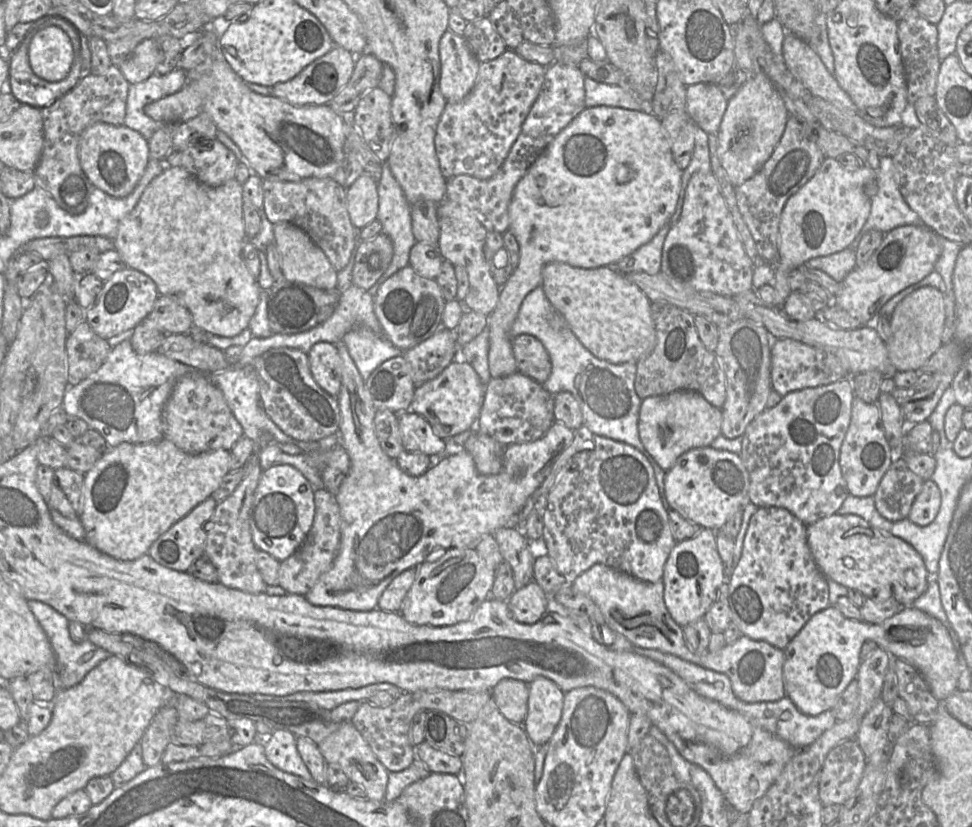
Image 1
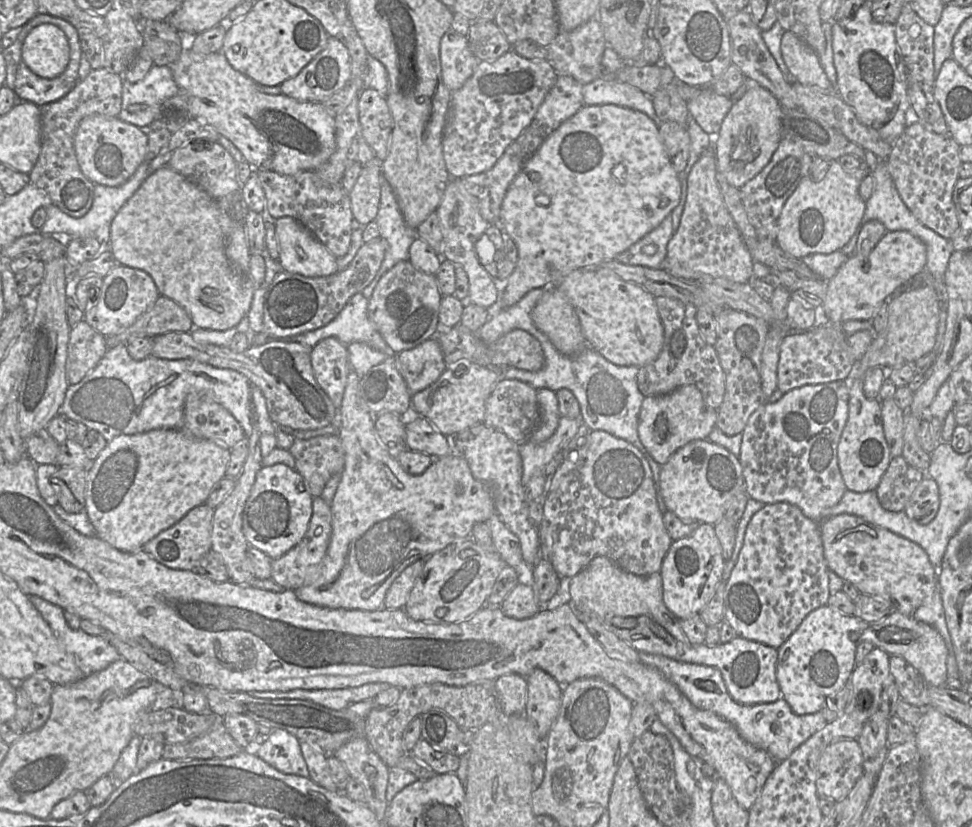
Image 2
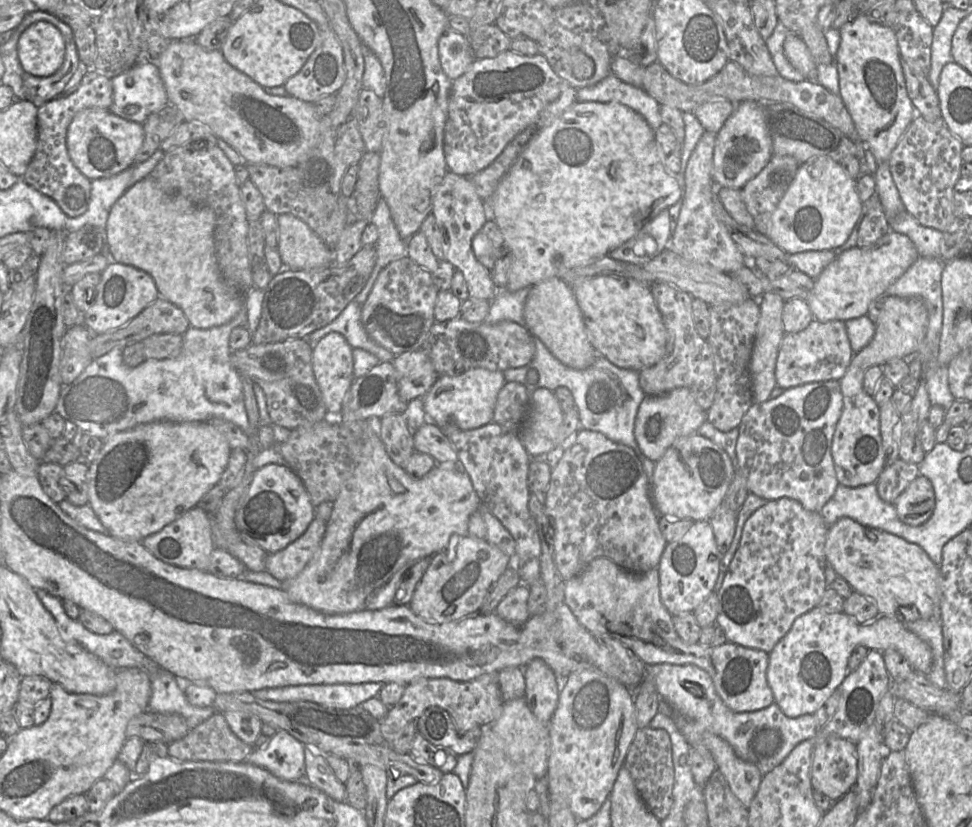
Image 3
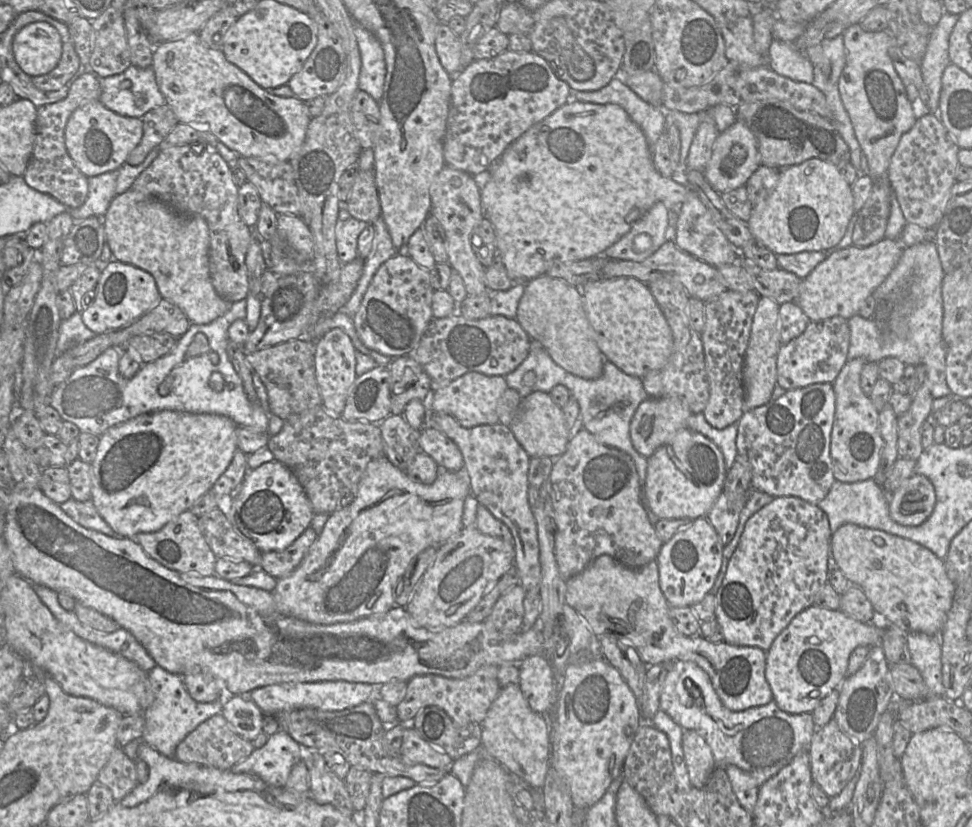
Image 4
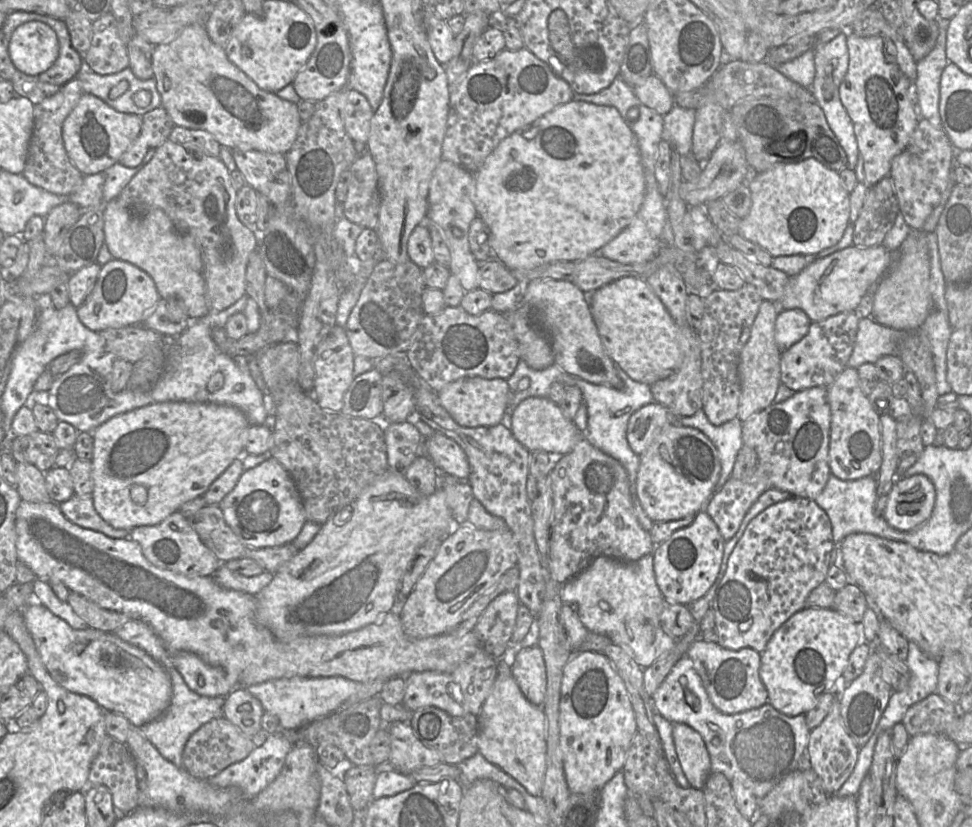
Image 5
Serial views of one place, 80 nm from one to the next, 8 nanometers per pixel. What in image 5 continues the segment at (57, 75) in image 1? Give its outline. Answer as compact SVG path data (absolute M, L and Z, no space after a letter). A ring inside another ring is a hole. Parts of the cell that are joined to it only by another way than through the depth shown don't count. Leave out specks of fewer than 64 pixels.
M26 22L14 30L8 52L19 71L37 77L58 58L59 42L55 31L47 24Z

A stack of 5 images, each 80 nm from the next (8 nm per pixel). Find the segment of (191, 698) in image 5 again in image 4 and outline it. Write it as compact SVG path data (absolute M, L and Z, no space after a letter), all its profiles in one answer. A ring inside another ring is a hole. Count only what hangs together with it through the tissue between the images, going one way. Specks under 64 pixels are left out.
M156 665L148 672L148 681L150 690L154 695L154 700L143 712L145 726L142 733L142 740L134 739L122 747L123 752L135 762L139 760L138 747L142 741L146 742L162 755L170 758L174 757L179 743L199 724L214 715L220 714L224 702L224 699L218 699L209 703L195 701L183 683L183 676L170 673L159 665Z

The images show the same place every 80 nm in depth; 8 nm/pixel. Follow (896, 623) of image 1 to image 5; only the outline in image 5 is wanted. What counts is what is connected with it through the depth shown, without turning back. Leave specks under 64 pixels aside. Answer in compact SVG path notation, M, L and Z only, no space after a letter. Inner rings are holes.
M804 607L793 614L771 636L761 652L759 675L768 692L768 702L788 716L806 714L819 698L840 685L850 654L862 641L860 626L833 608Z

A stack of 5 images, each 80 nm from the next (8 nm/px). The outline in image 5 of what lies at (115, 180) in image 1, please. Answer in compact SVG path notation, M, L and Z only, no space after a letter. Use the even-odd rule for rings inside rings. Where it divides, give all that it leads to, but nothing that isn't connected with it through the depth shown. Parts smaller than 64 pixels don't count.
M84 93L63 122L62 138L70 160L86 176L104 172L118 163L141 128L142 116L118 112L100 98Z

